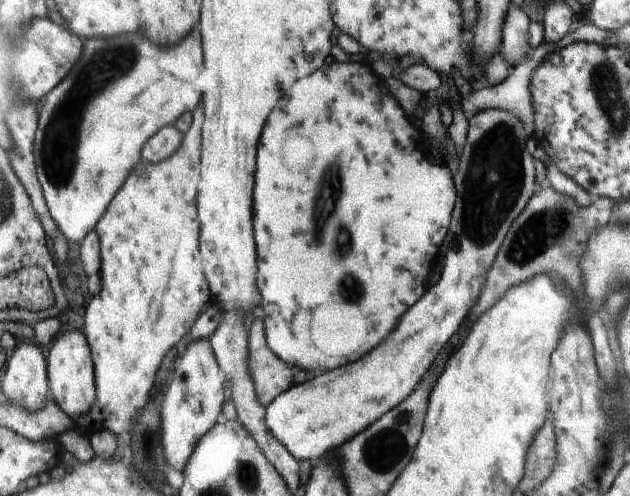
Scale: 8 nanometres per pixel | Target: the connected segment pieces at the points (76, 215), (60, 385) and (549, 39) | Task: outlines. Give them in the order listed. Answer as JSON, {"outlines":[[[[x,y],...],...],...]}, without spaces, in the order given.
{"outlines":[[[[142,32],[85,41],[85,55],[66,80],[50,92],[46,104],[41,108],[41,123],[36,140],[38,176],[45,189],[52,216],[68,240],[80,245],[91,232],[97,230],[97,226],[105,218],[114,196],[124,186],[130,170],[141,159],[145,143],[161,128],[174,125],[178,116],[192,110],[202,100],[192,82],[178,80],[172,72],[160,68],[158,58],[162,50]]],[[[72,330],[55,338],[55,345],[49,354],[50,384],[52,398],[60,404],[62,412],[75,421],[88,416],[98,402],[97,364],[94,360],[93,348],[85,331]]],[[[550,1],[544,7],[543,21],[543,38],[548,44],[559,43],[568,32],[570,32],[570,26],[572,26],[572,11],[566,4],[560,4],[560,2]]]]}

